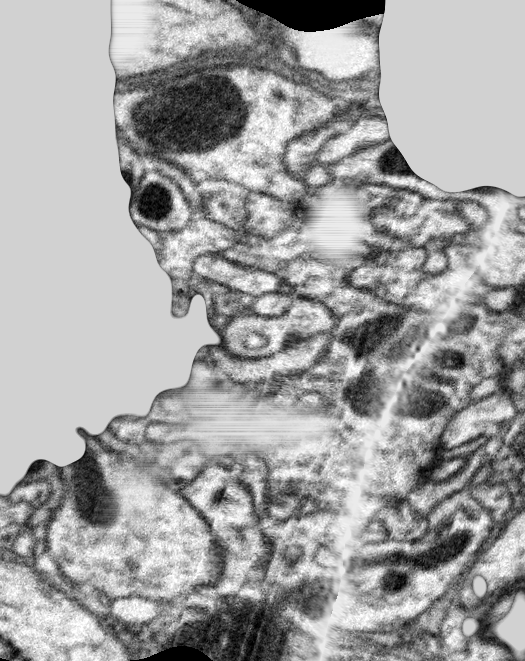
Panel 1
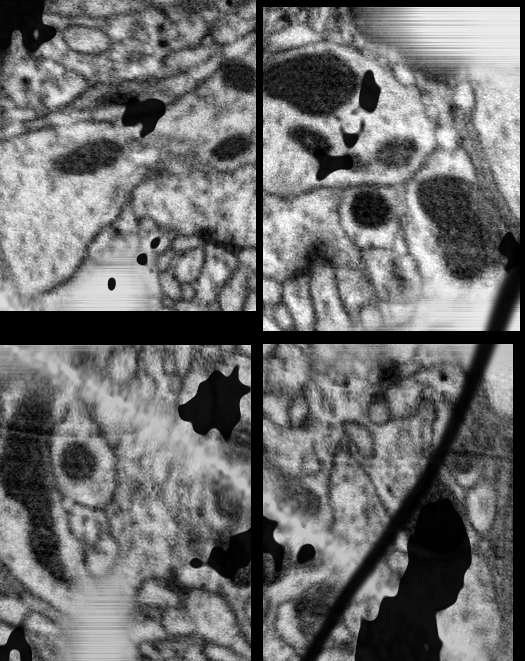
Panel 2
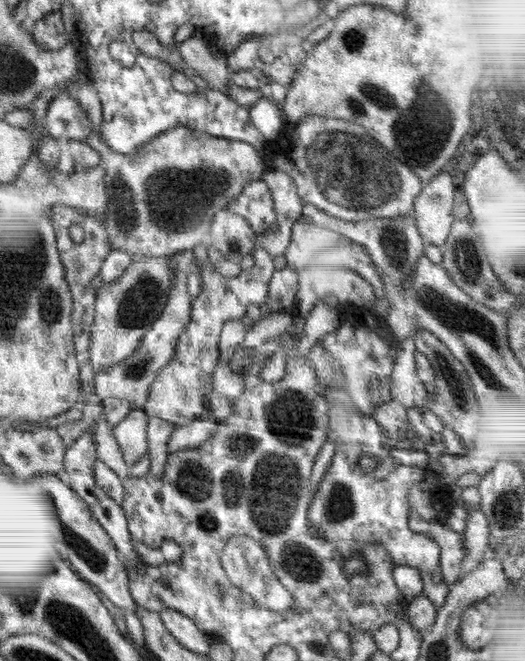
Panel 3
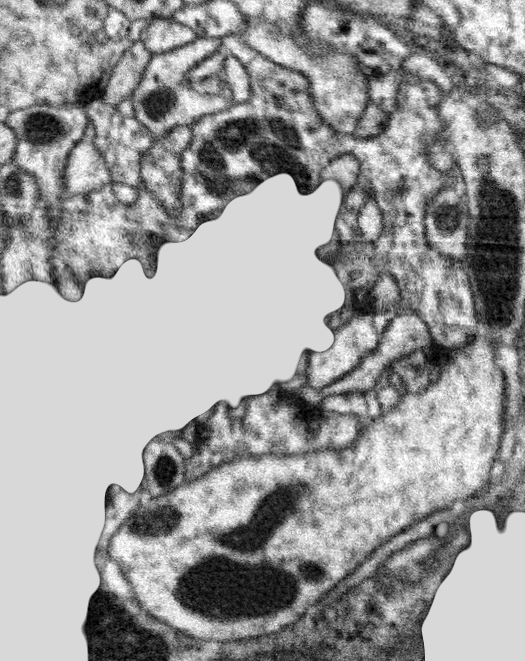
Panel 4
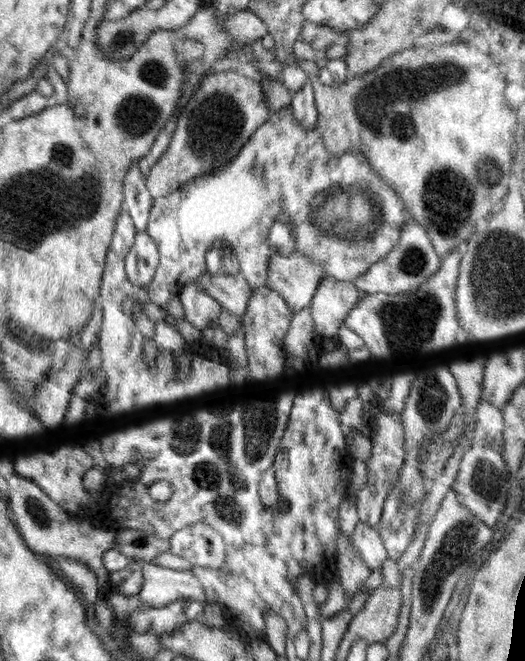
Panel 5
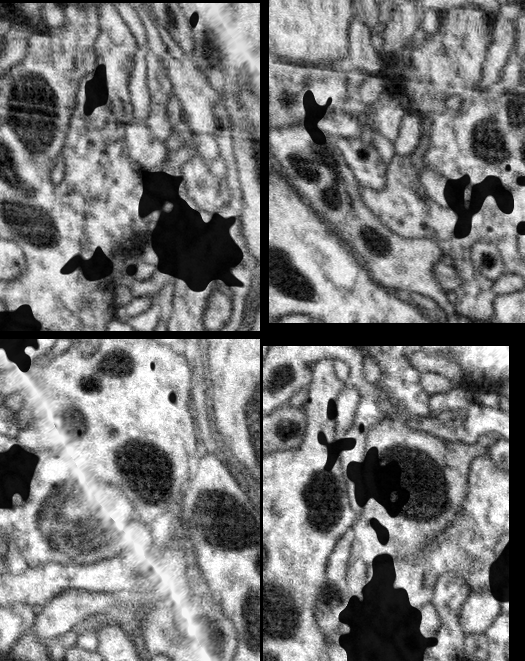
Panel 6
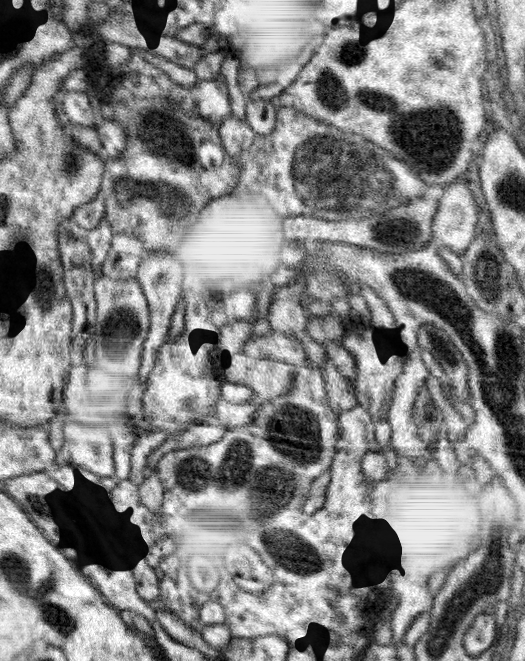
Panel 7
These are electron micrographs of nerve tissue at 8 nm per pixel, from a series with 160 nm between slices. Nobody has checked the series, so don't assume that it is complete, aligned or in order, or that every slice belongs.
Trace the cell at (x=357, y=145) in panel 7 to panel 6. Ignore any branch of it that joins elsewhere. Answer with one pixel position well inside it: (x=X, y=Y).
(x=72, y=518)

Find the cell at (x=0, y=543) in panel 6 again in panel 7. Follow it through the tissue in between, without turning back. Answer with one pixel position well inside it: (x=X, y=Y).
(x=184, y=384)

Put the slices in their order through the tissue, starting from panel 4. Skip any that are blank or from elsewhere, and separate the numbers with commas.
4, 2, 1, 5, 6, 7, 3

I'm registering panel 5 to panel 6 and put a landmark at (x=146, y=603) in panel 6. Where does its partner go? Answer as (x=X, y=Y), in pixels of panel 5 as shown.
(x=416, y=317)

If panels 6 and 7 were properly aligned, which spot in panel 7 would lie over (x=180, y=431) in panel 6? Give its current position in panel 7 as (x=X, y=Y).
(x=462, y=103)

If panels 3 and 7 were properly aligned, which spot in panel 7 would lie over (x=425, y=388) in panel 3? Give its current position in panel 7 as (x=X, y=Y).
(x=429, y=383)

